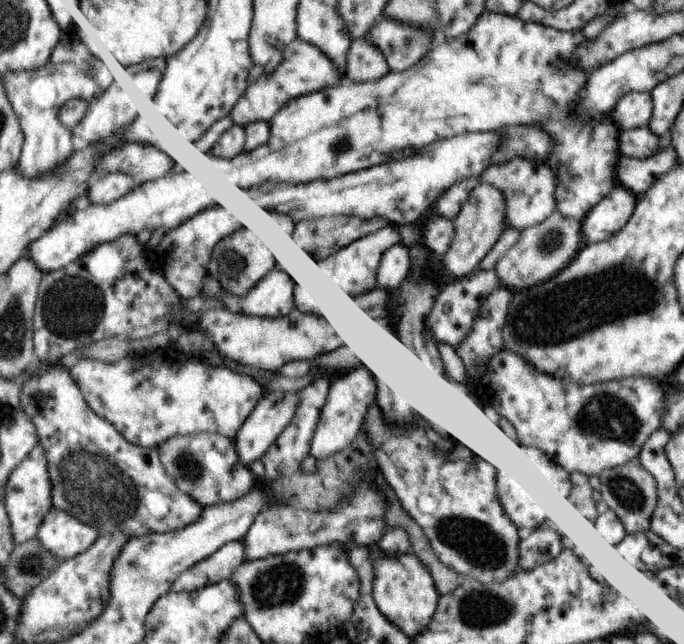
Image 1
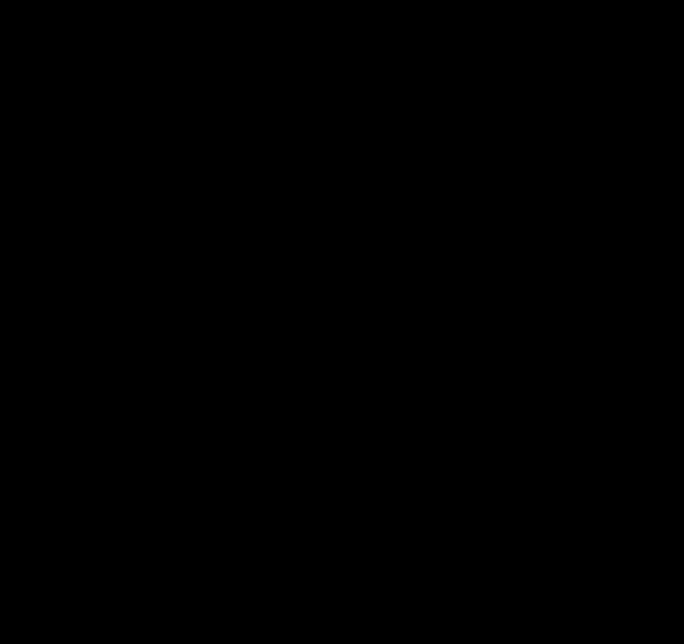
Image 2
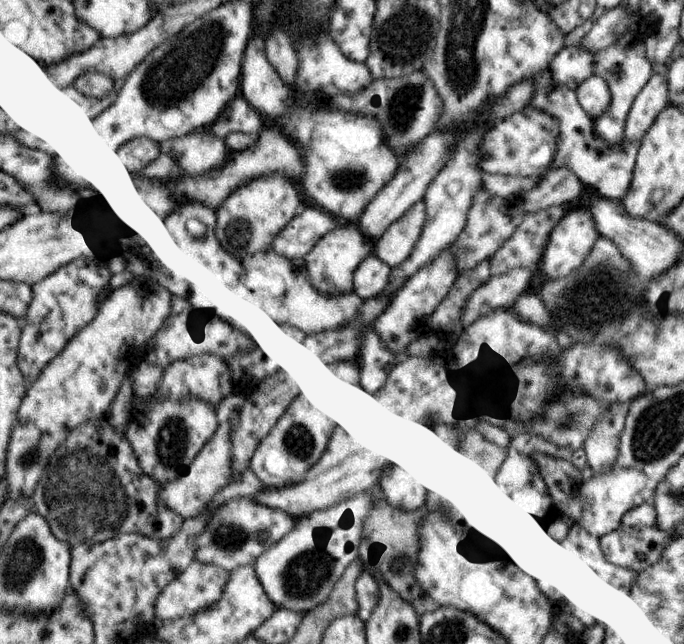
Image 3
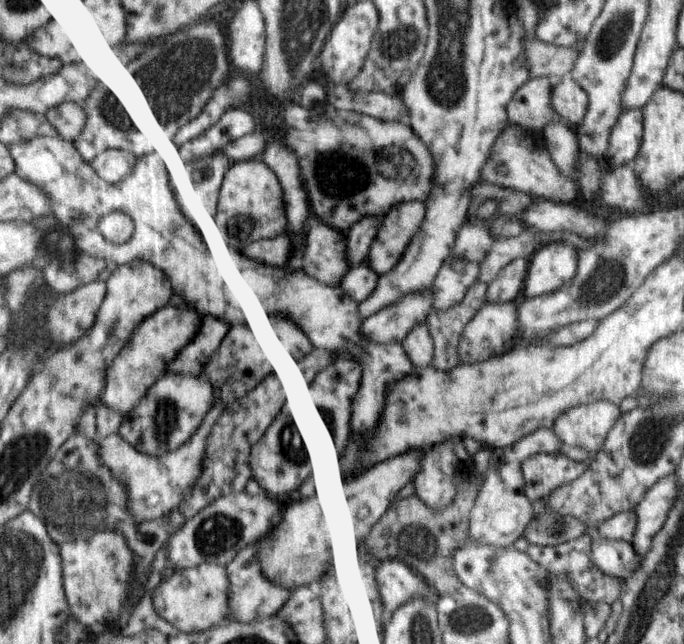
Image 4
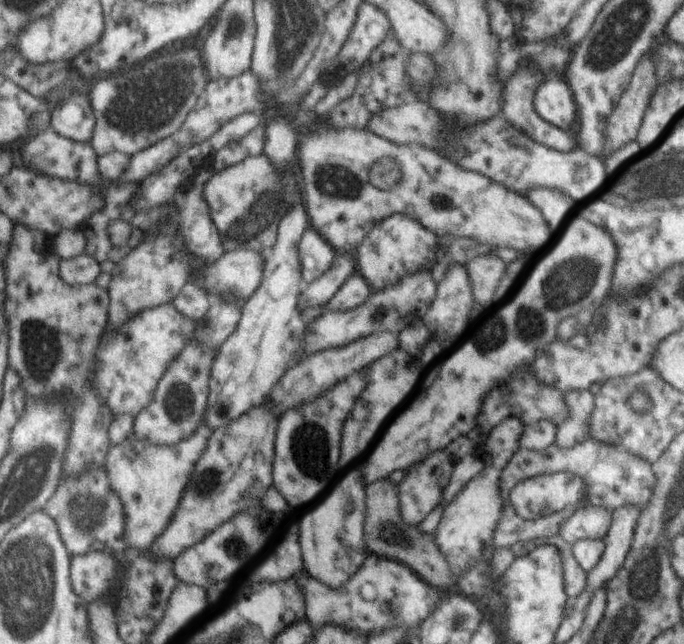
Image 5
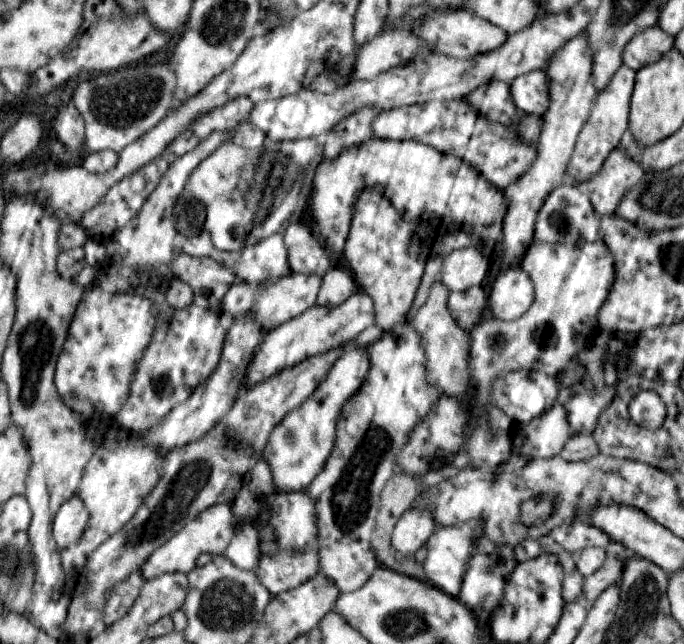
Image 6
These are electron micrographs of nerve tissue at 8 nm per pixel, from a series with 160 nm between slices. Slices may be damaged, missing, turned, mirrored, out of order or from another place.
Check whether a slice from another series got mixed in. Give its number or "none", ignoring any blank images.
none

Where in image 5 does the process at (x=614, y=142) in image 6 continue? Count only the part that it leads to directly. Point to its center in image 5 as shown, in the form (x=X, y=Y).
(x=624, y=125)

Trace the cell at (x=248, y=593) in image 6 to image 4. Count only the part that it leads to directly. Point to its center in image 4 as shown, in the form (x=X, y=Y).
(x=193, y=600)

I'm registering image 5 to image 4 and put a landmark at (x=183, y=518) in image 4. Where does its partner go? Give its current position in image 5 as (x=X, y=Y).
(x=208, y=525)

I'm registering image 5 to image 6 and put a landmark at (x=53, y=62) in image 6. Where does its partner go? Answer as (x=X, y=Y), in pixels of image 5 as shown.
(x=56, y=65)

